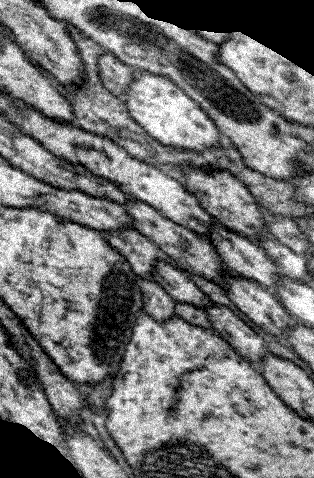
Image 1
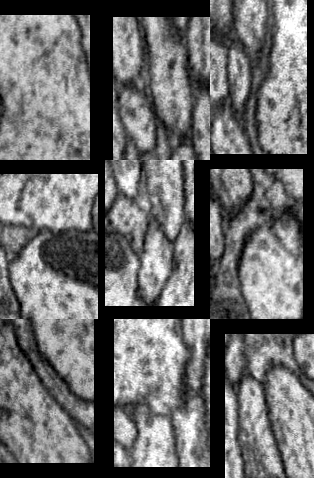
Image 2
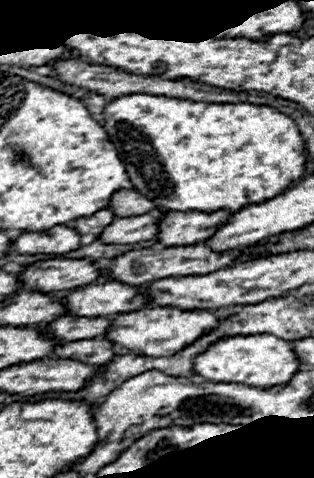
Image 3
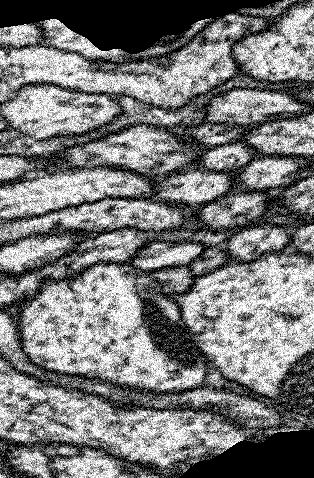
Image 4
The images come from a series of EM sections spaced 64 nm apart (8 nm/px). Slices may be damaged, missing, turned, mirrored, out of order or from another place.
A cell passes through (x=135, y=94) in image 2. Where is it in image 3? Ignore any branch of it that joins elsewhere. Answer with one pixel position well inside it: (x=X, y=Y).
(x=60, y=239)

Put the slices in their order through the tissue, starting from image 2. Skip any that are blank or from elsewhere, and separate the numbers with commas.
2, 1, 3, 4

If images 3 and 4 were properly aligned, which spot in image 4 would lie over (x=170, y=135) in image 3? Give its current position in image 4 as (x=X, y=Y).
(x=132, y=344)

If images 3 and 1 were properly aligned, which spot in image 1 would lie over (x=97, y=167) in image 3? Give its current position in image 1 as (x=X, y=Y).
(x=148, y=348)

